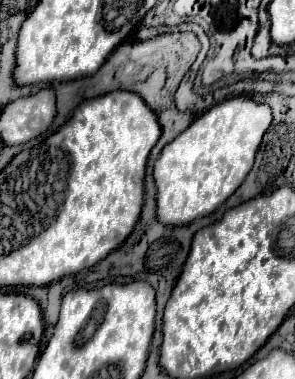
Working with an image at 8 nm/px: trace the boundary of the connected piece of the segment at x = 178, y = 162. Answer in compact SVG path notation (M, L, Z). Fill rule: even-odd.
M244 96L228 98L194 120L162 148L162 154L154 164L156 220L168 226L184 226L212 214L224 204L252 170L258 146L270 124L270 106L256 104Z

